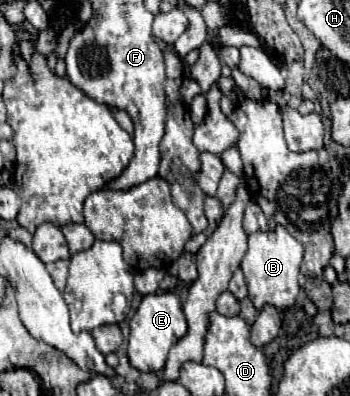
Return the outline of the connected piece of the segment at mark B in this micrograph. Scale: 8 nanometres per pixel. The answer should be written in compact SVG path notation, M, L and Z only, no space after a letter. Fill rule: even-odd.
M281 225L275 231L249 235L249 249L241 261L245 281L249 287L249 299L259 311L263 305L273 305L279 311L291 307L299 293L299 265L303 259L303 245Z

